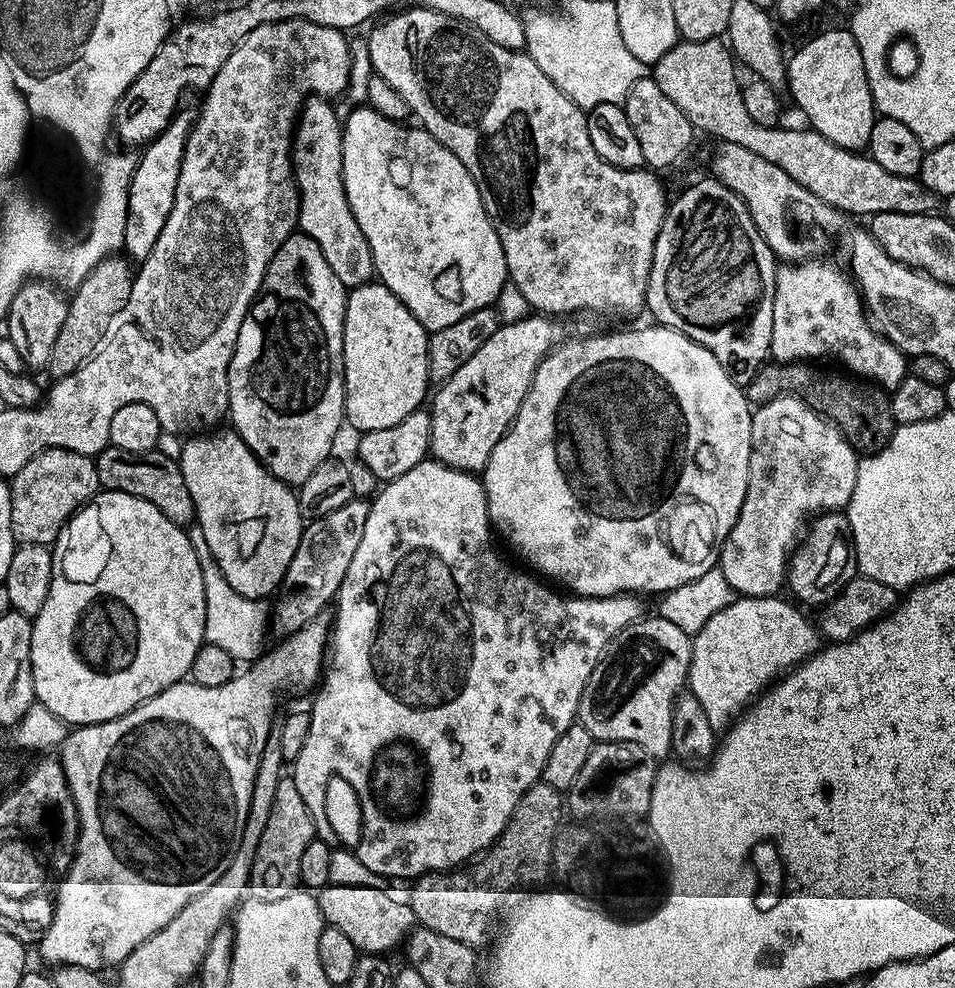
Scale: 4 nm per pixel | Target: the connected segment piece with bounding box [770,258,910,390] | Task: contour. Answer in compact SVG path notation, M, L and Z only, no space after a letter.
M816 259L784 262L776 269L774 330L770 334L771 359L782 364L837 360L841 364L839 367L847 370L853 377L863 378L885 390L898 387L904 377L909 375L909 357L897 350L868 323L868 313L864 310L860 289L856 287L851 275L843 267L835 268L824 260Z

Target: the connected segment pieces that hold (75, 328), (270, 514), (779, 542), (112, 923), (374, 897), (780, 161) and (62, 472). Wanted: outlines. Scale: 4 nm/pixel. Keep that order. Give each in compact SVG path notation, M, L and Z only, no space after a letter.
M120 254L105 257L90 270L88 276L83 277L68 300L66 322L62 322L62 330L58 330L58 339L50 350L47 375L52 375L52 378L69 376L95 354L100 339L106 334L106 326L110 326L110 318L114 318L114 314L118 314L118 310L126 306L133 279L133 265Z
M212 430L207 434L197 434L185 439L180 450L178 463L182 470L182 478L186 478L186 486L190 489L190 498L194 498L194 510L196 511L195 523L202 530L202 534L210 546L210 554L214 554L214 558L218 562L218 566L222 570L226 582L230 582L232 589L246 598L264 600L268 598L268 595L271 597L279 589L280 582L284 579L286 570L290 566L290 558L294 558L294 550L298 550L298 542L300 541L300 533L302 531L300 501L297 493L289 485L285 484L283 480L278 479L275 474L268 470L266 465L252 453L250 446L246 446L246 442L235 430L227 430L228 432L220 431Z
M779 396L753 411L752 453L746 498L742 502L738 522L734 522L718 561L726 582L736 594L775 596L785 587L788 561L796 551L806 525L817 514L847 509L854 494L854 482L858 482L859 465L858 453L850 446L848 439L813 408L806 406L806 402L793 396Z
M321 614L306 626L302 626L302 630L298 630L292 636L283 637L277 644L280 644L277 648L269 647L249 667L253 667L249 672L241 671L233 676L230 682L226 682L226 686L198 686L191 682L181 682L162 690L162 694L142 702L137 708L118 718L101 724L73 727L64 737L63 744L58 748L58 759L64 768L66 782L71 792L71 803L74 807L76 806L76 812L80 815L80 820L78 819L79 840L76 843L76 853L71 868L63 873L61 880L64 881L61 882L60 889L56 892L56 909L52 912L52 921L49 922L44 937L41 935L38 940L40 956L44 960L49 960L49 965L69 964L97 970L112 967L115 969L124 963L124 959L130 953L138 950L138 946L142 946L142 942L146 942L146 938L150 938L155 932L162 930L162 926L166 926L166 922L170 922L170 918L174 918L174 914L178 914L178 910L182 910L182 906L186 906L186 902L198 898L198 894L202 894L202 890L214 886L214 882L218 882L218 878L222 878L222 874L226 874L226 866L230 866L230 862L242 842L242 830L246 826L246 814L250 810L250 794L254 790L256 771L260 765L266 742L274 732L272 715L276 712L276 695L279 692L292 692L295 688L304 688L307 684L314 683L313 685L315 685L321 679L322 669L326 664L326 653L330 648L329 617L327 620L327 615Z
M330 883L319 889L316 902L325 925L344 931L357 953L389 954L396 947L399 949L417 927L411 906L403 899L395 900L390 893L370 886Z
M681 39L655 63L654 79L662 94L686 114L697 133L705 132L708 136L717 136L717 141L754 150L758 158L766 158L766 162L774 162L778 170L786 170L786 174L790 174L798 186L806 186L814 198L822 198L826 206L834 206L838 211L848 213L849 217L871 218L878 214L927 216L937 211L938 197L926 190L917 177L889 174L871 156L834 146L834 142L822 138L822 134L813 132L808 126L758 126L746 111L746 102L742 102L742 80L736 77L736 68L737 61L723 39Z
M47 448L34 454L34 458L30 458L30 462L26 462L26 466L22 466L22 470L18 470L18 474L11 477L10 485L13 500L11 503L11 525L13 538L17 545L47 544L51 546L55 544L58 534L66 526L68 519L77 510L83 508L97 492L101 491L95 459L65 448Z

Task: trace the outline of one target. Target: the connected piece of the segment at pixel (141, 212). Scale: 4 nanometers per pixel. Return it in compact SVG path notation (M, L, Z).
M181 107L166 126L166 130L162 130L162 134L158 134L158 138L151 140L141 151L144 153L141 154L136 169L130 173L129 204L122 247L129 261L139 262L148 257L150 250L154 250L154 242L158 242L158 234L162 234L162 226L166 226L166 218L170 218L170 210L174 210L174 192L178 190L182 156L186 150L188 135L196 121L196 114L195 107Z

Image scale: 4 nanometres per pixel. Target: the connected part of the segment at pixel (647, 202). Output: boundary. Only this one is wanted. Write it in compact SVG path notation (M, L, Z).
M411 6L405 8L405 12L393 11L389 20L381 19L381 24L372 33L367 33L373 73L390 82L390 86L394 86L394 90L398 90L398 94L402 94L402 98L408 103L409 113L421 120L417 121L424 131L442 142L442 146L446 146L446 150L450 150L454 158L458 158L458 162L462 162L462 166L470 170L470 178L474 178L478 186L482 206L494 230L498 230L502 254L506 254L509 281L518 286L518 290L522 290L522 295L526 297L526 302L530 302L532 309L553 318L567 317L567 312L636 312L639 308L643 309L648 298L648 279L654 258L654 246L664 215L670 207L670 196L664 193L664 184L656 177L659 175L647 167L610 166L610 162L602 159L598 150L594 150L594 142L590 142L585 109L579 108L570 97L562 94L562 90L558 90L558 86L554 86L554 82L546 78L546 74L542 74L542 70L538 70L538 66L523 51L506 50L498 46L498 42L490 42L486 34L470 27L466 22L450 18L438 10Z

